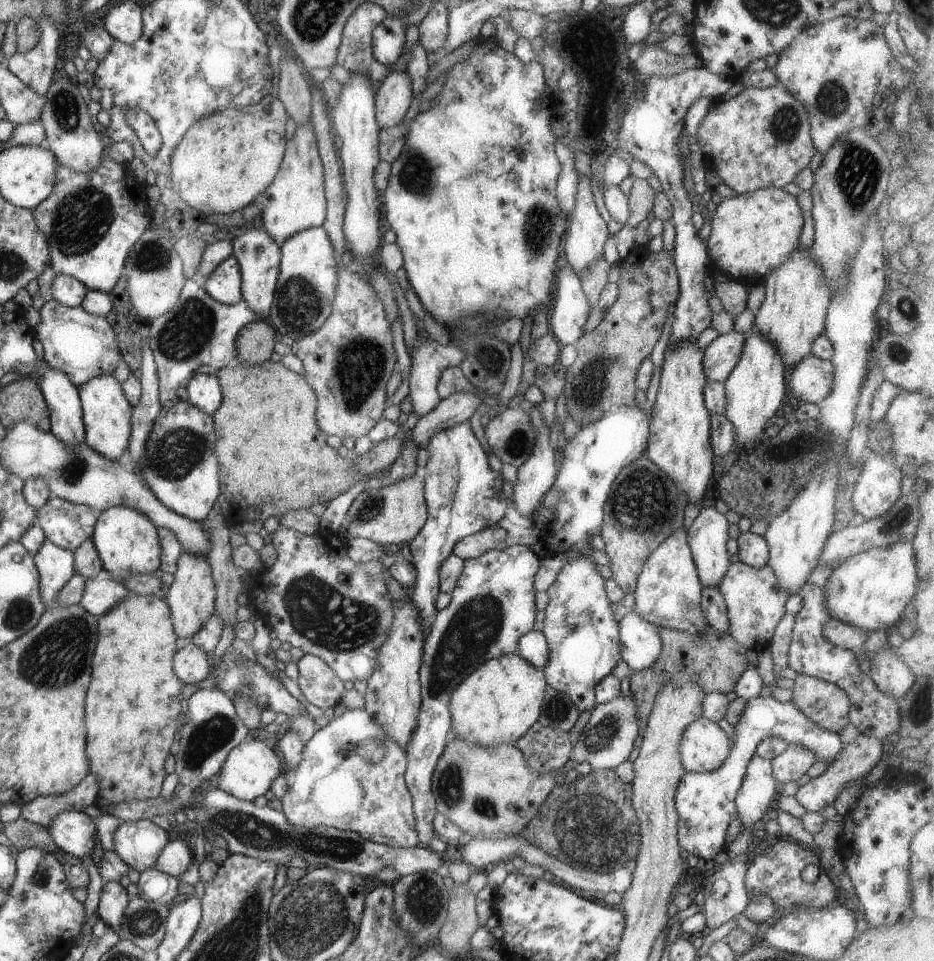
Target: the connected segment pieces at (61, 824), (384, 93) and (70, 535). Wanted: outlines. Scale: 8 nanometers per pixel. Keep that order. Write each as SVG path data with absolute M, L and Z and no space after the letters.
M65 811L60 812L52 818L47 826L48 833L51 835L53 842L68 855L81 858L81 856L90 856L93 852L93 846L99 843L97 838L98 832L95 830L93 819L83 811Z
M403 67L388 69L374 95L374 115L379 128L401 123L412 98L410 78Z
M50 496L37 509L34 522L44 532L45 540L74 551L84 540L91 538L95 521L90 507Z

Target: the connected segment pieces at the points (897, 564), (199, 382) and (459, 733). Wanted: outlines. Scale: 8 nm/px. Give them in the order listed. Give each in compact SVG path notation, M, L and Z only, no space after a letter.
M898 541L887 548L867 549L863 553L848 556L831 571L821 588L824 607L831 618L840 620L841 623L856 627L867 634L873 631L877 632L878 635L886 634L889 627L895 624L902 614L909 614L909 604L916 593L918 581L911 542Z
M206 373L193 375L185 384L188 402L201 412L212 415L222 401L218 378Z
M518 654L499 655L486 660L452 690L448 704L451 719L449 738L454 736L459 741L491 748L503 743L513 744L538 719L546 686L543 673Z

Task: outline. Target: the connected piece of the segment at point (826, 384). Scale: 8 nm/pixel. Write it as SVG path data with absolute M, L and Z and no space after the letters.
M807 355L791 370L789 390L793 398L801 403L812 402L818 405L831 390L833 367L829 361Z

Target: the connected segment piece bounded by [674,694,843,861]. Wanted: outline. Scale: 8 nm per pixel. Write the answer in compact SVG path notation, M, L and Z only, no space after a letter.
M760 694L747 699L734 731L733 743L729 741L728 755L719 768L704 773L684 771L676 786L674 805L678 812L676 828L678 845L681 850L687 850L689 854L703 858L705 861L713 859L717 852L725 848L723 839L725 829L737 814L734 798L742 783L746 764L761 739L777 734L789 745L795 743L810 748L816 754L816 760L833 759L843 747L837 733L822 729L811 719L803 716L793 706L792 701L780 703L771 696L762 697Z

